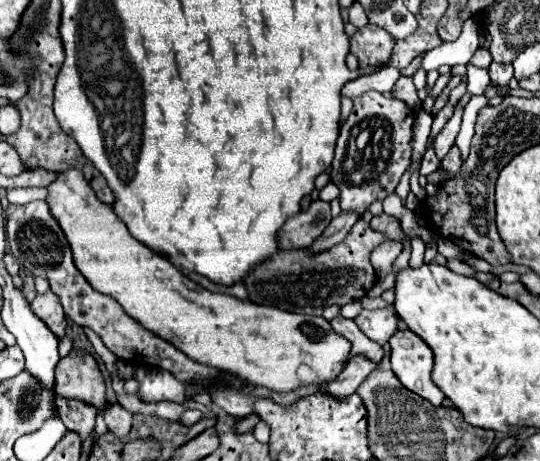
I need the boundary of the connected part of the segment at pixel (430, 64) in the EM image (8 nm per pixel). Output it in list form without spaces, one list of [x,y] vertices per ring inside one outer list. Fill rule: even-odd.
[[[470,17],[464,27],[462,27],[462,35],[452,41],[452,43],[442,43],[440,47],[434,47],[432,51],[424,53],[422,59],[422,69],[424,71],[432,71],[438,69],[440,65],[466,65],[474,51],[478,49],[478,29],[480,29],[480,21],[476,17]]]

